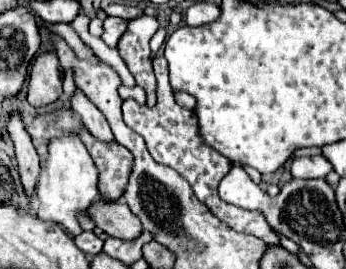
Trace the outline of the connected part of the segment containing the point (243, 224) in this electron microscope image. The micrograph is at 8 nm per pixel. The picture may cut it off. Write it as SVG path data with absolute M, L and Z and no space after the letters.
M159 53L153 59L153 67L155 67L155 77L157 77L157 103L155 103L155 107L141 107L133 99L123 101L125 123L145 139L147 149L157 163L173 167L191 185L197 199L201 203L207 203L207 207L213 211L215 217L219 217L223 223L227 223L231 229L235 229L239 233L255 235L255 237L263 239L267 245L279 245L279 237L273 233L273 229L269 227L265 217L259 215L259 211L245 211L241 207L233 207L219 199L217 185L225 177L225 173L229 173L231 161L227 157L219 155L213 147L207 147L207 143L203 143L203 137L199 135L199 123L197 123L193 111L183 109L175 103L175 95L169 85L169 77L167 77L167 61L165 61L163 53Z

